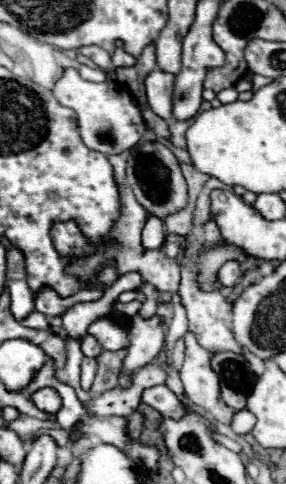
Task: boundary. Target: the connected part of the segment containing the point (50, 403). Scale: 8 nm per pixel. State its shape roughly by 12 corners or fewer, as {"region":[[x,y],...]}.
{"region":[[54,388],[32,394],[32,402],[50,414],[56,414],[62,400]]}

